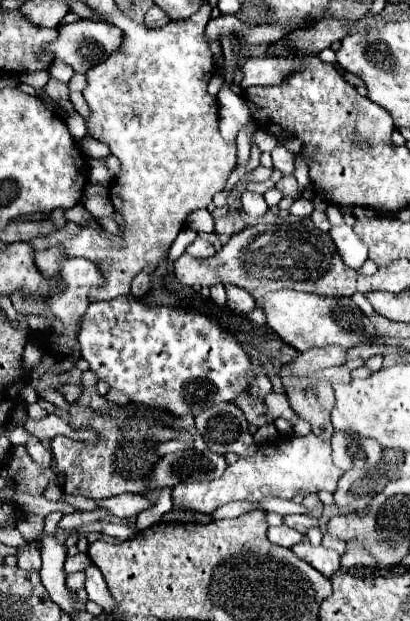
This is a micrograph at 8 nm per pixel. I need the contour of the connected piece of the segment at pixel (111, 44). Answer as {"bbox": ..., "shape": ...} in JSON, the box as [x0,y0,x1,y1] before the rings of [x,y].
{"bbox":[48,19,122,73],"shape":[[[80,19],[76,23],[58,27],[58,39],[48,45],[48,51],[54,53],[56,59],[68,63],[74,71],[86,73],[96,63],[102,63],[104,59],[108,59],[108,55],[120,47],[120,43],[122,43],[120,39],[122,39],[122,33],[120,33],[118,27],[114,27],[110,23],[104,23],[104,21]]]}

